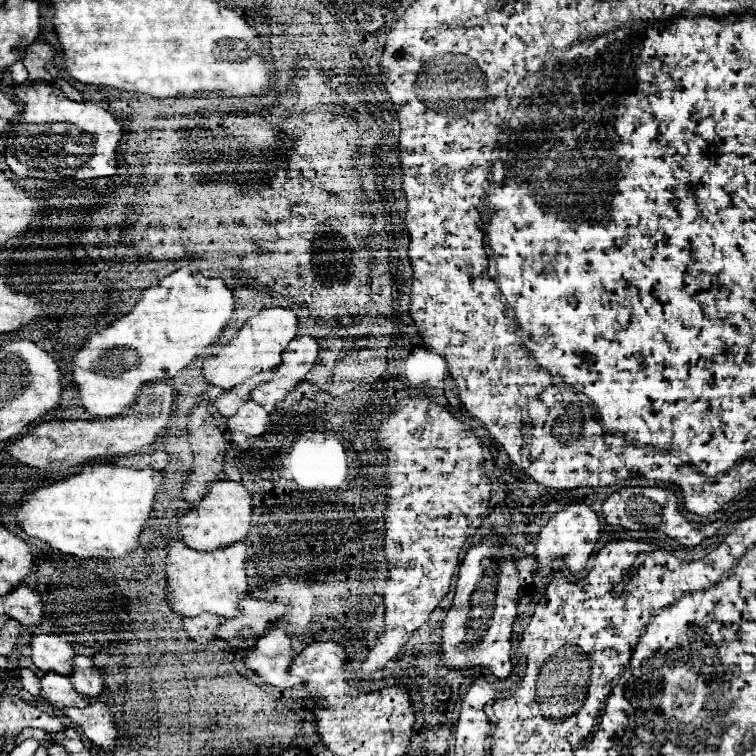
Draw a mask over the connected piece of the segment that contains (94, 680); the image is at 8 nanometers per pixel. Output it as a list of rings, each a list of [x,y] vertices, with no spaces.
[[[77,656],[77,658],[73,658],[73,674],[69,678],[73,682],[73,690],[93,698],[93,696],[99,696],[99,692],[103,690],[105,674],[103,674],[103,670],[97,670],[93,666],[91,658]]]

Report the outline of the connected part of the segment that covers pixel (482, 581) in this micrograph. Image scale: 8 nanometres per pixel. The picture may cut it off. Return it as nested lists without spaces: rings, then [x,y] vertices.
[[[487,536],[479,546],[469,548],[455,588],[453,604],[441,624],[441,644],[439,652],[443,656],[443,666],[449,670],[469,670],[485,668],[499,680],[511,674],[511,628],[517,618],[517,598],[519,598],[519,576],[513,558],[491,560],[489,548],[501,546],[501,536]]]

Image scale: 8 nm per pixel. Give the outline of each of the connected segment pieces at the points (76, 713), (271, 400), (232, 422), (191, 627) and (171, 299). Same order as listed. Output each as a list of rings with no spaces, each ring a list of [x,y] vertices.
[[[93,698],[91,704],[85,708],[65,708],[61,710],[61,714],[67,716],[75,724],[75,728],[79,728],[83,736],[89,738],[95,746],[103,750],[115,746],[117,730],[113,724],[113,716],[107,706],[97,698]]]
[[[297,336],[289,346],[285,346],[285,354],[281,354],[281,366],[273,370],[273,378],[263,382],[251,390],[251,400],[265,406],[275,404],[283,398],[297,382],[305,378],[305,374],[315,366],[319,356],[319,344],[311,336]]]
[[[247,400],[235,416],[227,418],[227,428],[229,430],[239,430],[249,436],[261,436],[269,426],[269,412],[251,400]]]
[[[199,614],[195,618],[185,618],[183,620],[183,628],[187,632],[187,636],[195,642],[211,642],[213,640],[213,632],[217,630],[221,618],[213,616],[213,614]]]
[[[179,268],[167,278],[153,282],[147,290],[143,290],[139,302],[125,316],[119,316],[117,322],[89,336],[89,340],[75,352],[73,384],[79,390],[81,406],[95,418],[111,418],[125,412],[147,382],[173,378],[179,370],[189,366],[195,356],[201,356],[205,348],[215,344],[223,326],[235,312],[233,306],[233,294],[221,278],[205,278],[191,268]]]

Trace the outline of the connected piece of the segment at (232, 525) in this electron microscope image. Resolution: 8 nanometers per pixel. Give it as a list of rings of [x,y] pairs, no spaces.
[[[213,482],[209,486],[209,492],[179,518],[177,530],[185,546],[193,550],[215,550],[243,540],[251,528],[251,518],[253,518],[251,496],[241,484]]]

